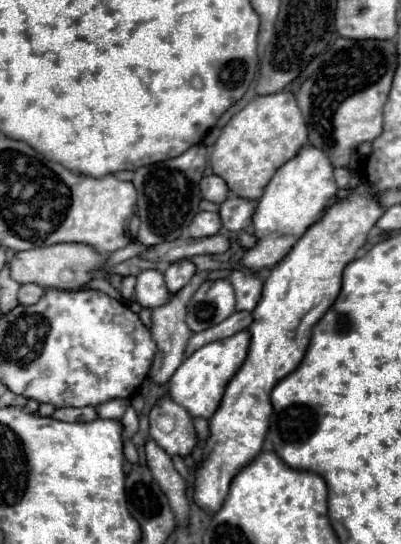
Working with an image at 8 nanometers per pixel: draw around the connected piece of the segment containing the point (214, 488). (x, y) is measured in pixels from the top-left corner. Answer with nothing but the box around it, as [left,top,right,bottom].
[194,183,384,515]

